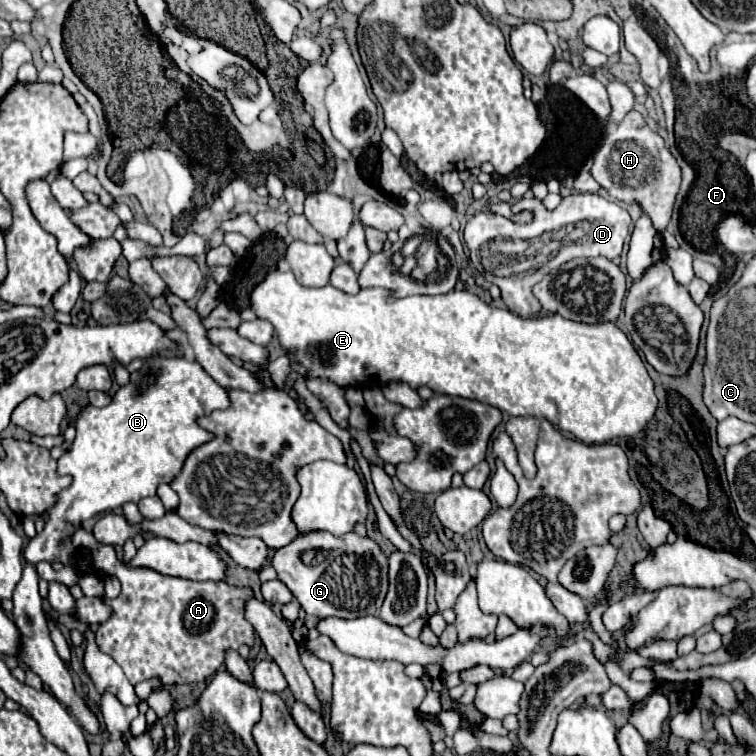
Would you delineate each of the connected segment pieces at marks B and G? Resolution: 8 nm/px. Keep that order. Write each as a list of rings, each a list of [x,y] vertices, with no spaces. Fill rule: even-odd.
[[[157,353],[149,355],[143,361],[143,367],[131,373],[129,383],[117,389],[109,405],[101,409],[87,405],[79,413],[77,425],[75,425],[77,427],[75,441],[71,449],[57,461],[57,473],[59,475],[69,473],[73,477],[73,483],[69,489],[59,493],[59,501],[49,509],[49,521],[45,523],[43,533],[33,537],[23,549],[25,561],[37,565],[39,561],[57,559],[65,565],[71,565],[75,547],[71,543],[59,547],[59,541],[63,537],[71,541],[73,531],[81,527],[85,519],[91,519],[97,513],[113,511],[127,501],[137,503],[143,497],[155,495],[159,483],[171,483],[173,477],[181,471],[187,455],[215,437],[211,431],[199,427],[197,423],[199,417],[207,417],[215,409],[227,409],[229,405],[231,405],[229,391],[225,387],[219,387],[219,383],[215,383],[215,379],[211,379],[203,371],[203,367],[199,367],[197,361],[187,361],[181,355],[175,355],[175,357],[161,357]]]
[[[307,533],[307,535],[297,535],[287,547],[275,549],[271,557],[271,565],[277,571],[277,579],[283,581],[293,597],[301,603],[301,607],[313,615],[313,617],[341,617],[341,619],[355,619],[355,617],[365,617],[365,615],[379,615],[379,607],[387,593],[387,557],[379,549],[379,545],[369,539],[369,537],[359,537],[355,533],[347,533],[339,539],[331,533]],[[313,551],[327,551],[325,557],[321,557],[321,563],[313,559]],[[345,551],[369,551],[369,571],[367,569],[357,569],[349,571],[341,555]]]

